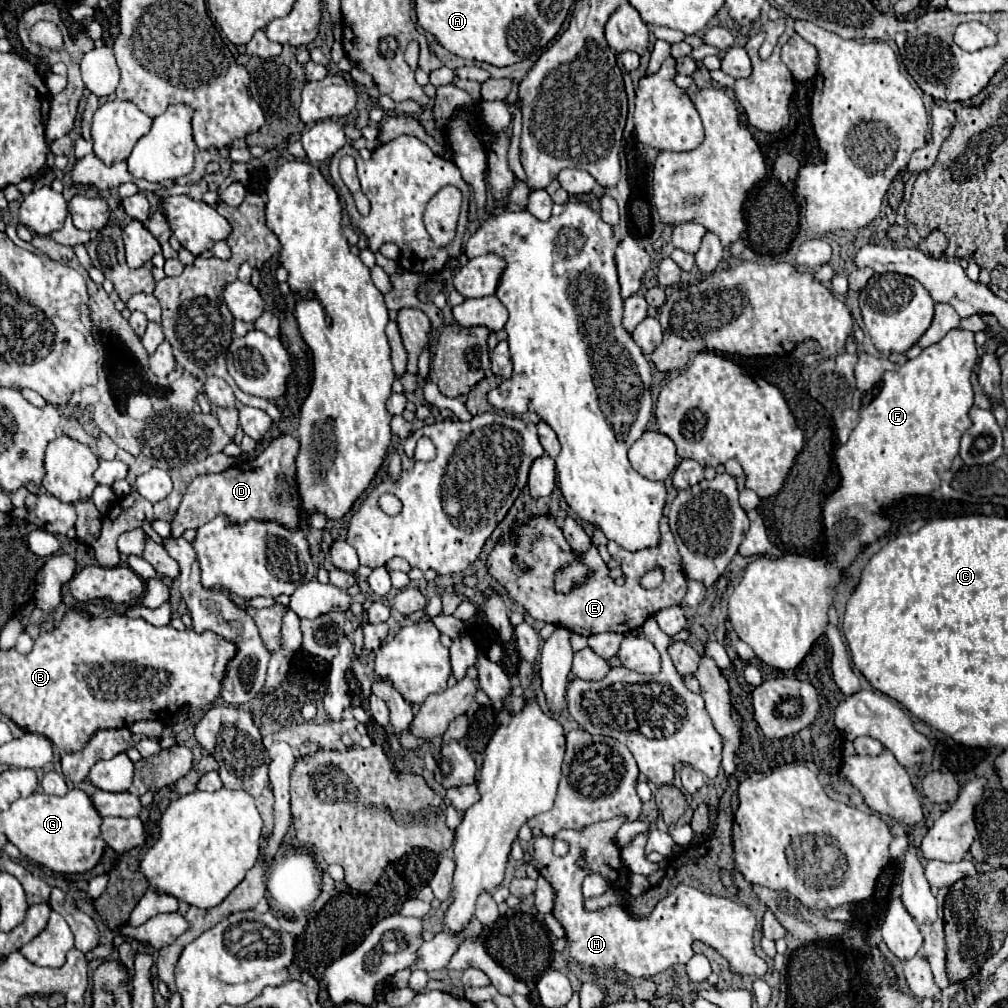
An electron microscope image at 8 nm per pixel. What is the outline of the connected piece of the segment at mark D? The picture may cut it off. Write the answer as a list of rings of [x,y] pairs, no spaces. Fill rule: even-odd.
[[[279,435],[261,451],[255,459],[249,459],[237,467],[231,467],[217,475],[195,477],[171,521],[171,535],[181,537],[185,529],[199,529],[215,515],[225,513],[233,523],[243,523],[247,519],[277,521],[287,529],[295,529],[299,523],[297,513],[297,487],[295,487],[295,457],[299,451],[299,441],[291,435]]]

